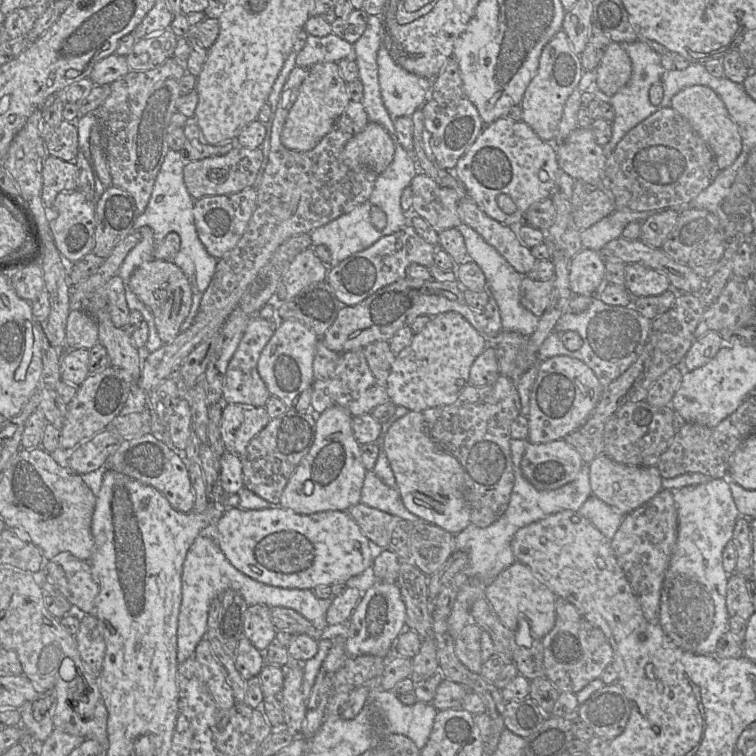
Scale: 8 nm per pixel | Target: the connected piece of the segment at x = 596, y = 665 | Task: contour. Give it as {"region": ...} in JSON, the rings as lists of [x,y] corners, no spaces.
{"region":[[[557,597],[555,611],[555,625],[542,639],[544,675],[560,693],[576,694],[590,682],[600,678],[604,669],[613,662],[613,651],[603,632],[589,623],[570,602]]]}

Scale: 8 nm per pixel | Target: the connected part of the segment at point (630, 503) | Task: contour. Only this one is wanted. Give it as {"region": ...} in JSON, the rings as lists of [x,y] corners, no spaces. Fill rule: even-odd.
{"region":[[[601,454],[589,464],[592,495],[623,515],[641,507],[657,495],[662,488],[662,477],[655,466],[632,466],[616,462],[606,454]]]}

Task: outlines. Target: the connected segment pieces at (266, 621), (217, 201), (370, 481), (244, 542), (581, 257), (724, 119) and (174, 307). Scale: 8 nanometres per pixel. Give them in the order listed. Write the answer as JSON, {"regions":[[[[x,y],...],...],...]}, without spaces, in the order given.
{"regions":[[[[262,604],[250,605],[244,613],[243,634],[263,653],[274,642],[277,632],[271,622],[269,608]]],[[[253,187],[240,192],[206,196],[195,200],[193,213],[197,234],[207,252],[220,259],[236,246],[257,205],[257,190]]],[[[367,471],[360,502],[411,522],[426,522],[404,505],[398,489],[386,485],[373,471]]],[[[282,507],[262,510],[227,508],[216,524],[217,544],[227,560],[240,572],[261,583],[297,589],[332,586],[361,575],[372,566],[376,549],[347,511],[322,511],[302,515]]],[[[582,248],[570,259],[569,283],[573,295],[597,296],[605,284],[605,259],[599,251]]],[[[703,85],[685,87],[672,97],[670,107],[683,116],[708,145],[720,170],[735,162],[742,151],[742,139],[723,101],[711,88]]],[[[151,259],[135,269],[129,280],[129,286],[151,311],[163,344],[171,343],[181,332],[180,326],[192,305],[192,289],[187,276],[171,260]]]]}

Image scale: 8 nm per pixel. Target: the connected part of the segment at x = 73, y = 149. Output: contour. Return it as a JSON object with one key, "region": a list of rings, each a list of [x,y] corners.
{"region":[[[65,119],[46,140],[48,155],[64,161],[75,161],[79,153],[78,130],[75,122]]]}

